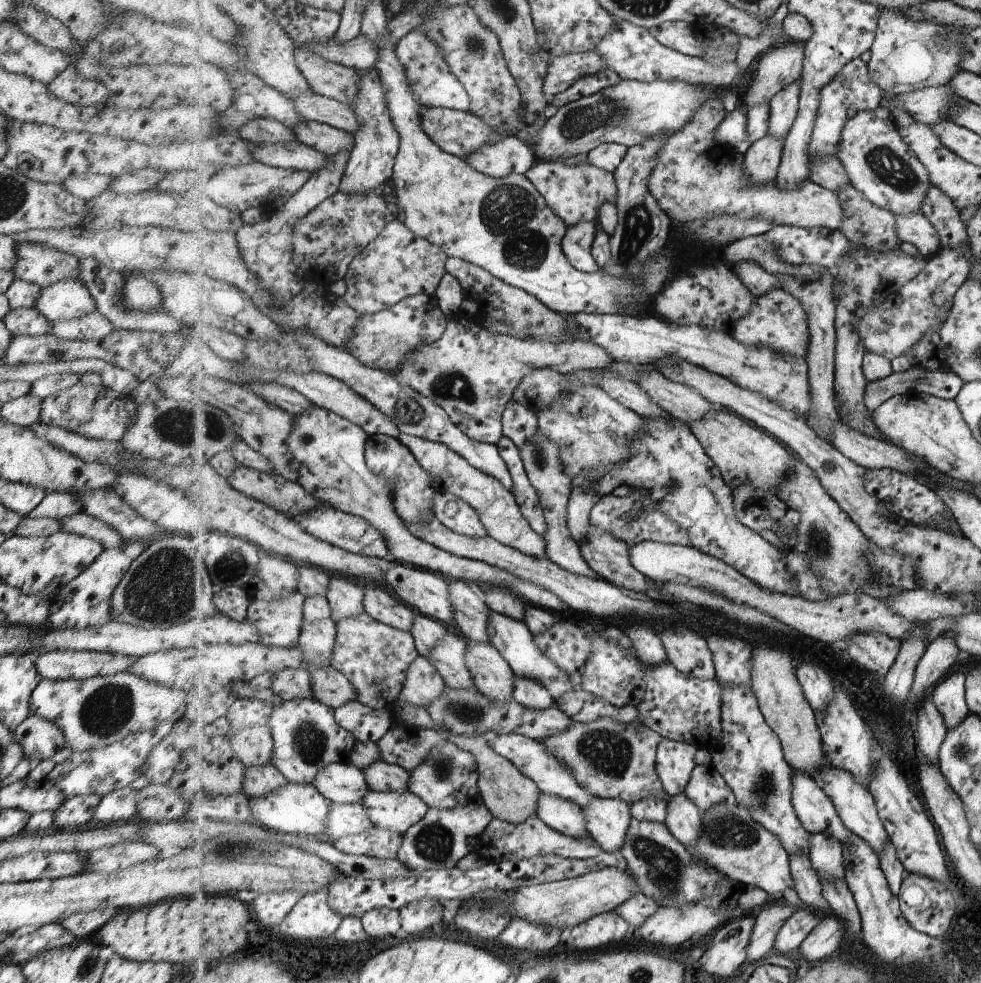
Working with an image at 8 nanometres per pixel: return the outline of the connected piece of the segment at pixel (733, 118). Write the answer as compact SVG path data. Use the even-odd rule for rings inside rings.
M734 109L720 122L715 129L716 140L723 145L729 145L735 152L743 155L751 146L746 131L748 113Z

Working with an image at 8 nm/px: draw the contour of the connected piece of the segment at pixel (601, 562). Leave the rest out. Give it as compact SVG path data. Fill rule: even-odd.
M589 518L588 525L586 526L584 537L578 543L580 544L580 550L587 564L603 580L635 592L645 592L648 590L647 577L633 566L632 560L630 559L630 550L635 545L619 538L613 531L602 527L591 518Z

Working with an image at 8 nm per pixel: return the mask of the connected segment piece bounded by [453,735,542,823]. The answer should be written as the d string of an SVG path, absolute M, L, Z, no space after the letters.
M481 735L467 738L466 736L453 736L453 742L461 748L471 751L478 760L478 796L486 807L494 814L495 819L508 823L520 823L529 817L537 815L538 800L542 796L539 785L515 766L508 758L500 755L489 742L490 736Z

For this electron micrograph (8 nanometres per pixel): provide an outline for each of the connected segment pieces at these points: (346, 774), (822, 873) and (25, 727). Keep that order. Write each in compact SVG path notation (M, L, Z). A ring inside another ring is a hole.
M351 761L333 763L319 771L313 784L333 804L363 804L371 790L366 774Z
M829 833L810 835L810 859L822 882L845 879L844 845Z
M31 715L18 724L13 736L32 767L66 745L62 732L53 723Z

